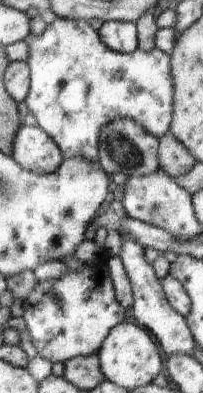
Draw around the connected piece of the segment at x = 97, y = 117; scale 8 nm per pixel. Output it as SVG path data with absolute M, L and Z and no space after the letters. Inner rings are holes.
M55 18L43 34L29 40L30 89L23 107L31 112L37 124L62 149L65 159L81 157L90 163L99 163L100 135L104 127L118 119L131 119L158 139L170 130L173 112L174 80L171 74L170 54L157 47L148 51L138 48L130 53L111 50L102 41L99 30L84 19Z

